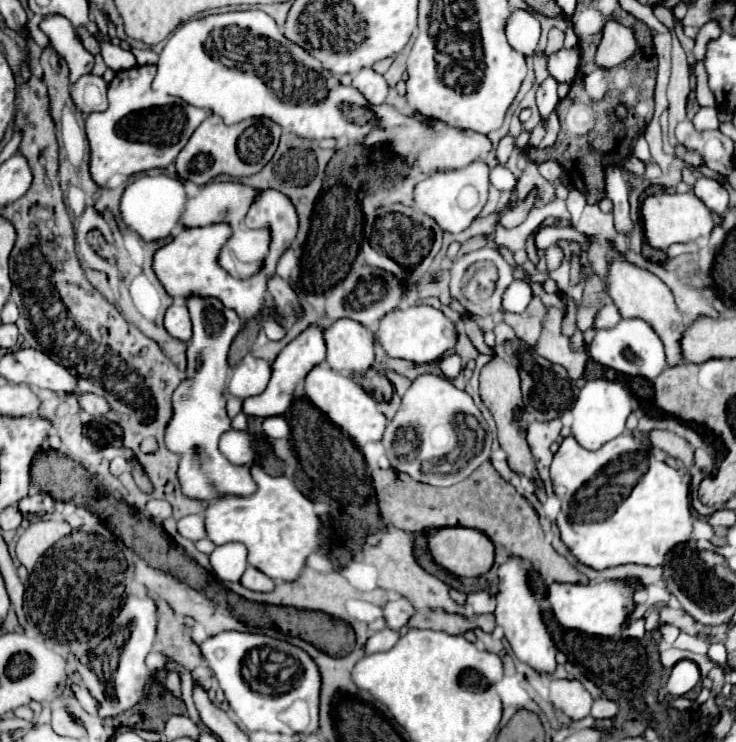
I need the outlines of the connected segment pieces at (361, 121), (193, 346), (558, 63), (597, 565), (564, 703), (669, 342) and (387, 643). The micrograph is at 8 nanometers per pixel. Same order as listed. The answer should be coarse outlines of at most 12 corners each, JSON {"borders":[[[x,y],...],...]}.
{"borders":[[[260,10],[180,24],[154,90],[226,124],[388,148],[424,174],[484,134],[372,106]],[[192,296],[188,378],[172,396],[166,448],[186,496],[256,492],[218,450],[230,430],[226,356],[244,322]],[[574,50],[550,54],[550,74],[572,82],[580,56]],[[632,434],[550,466],[580,564],[662,566],[692,534],[688,470]],[[552,680],[550,700],[572,720],[590,716],[578,680]],[[622,254],[608,260],[606,292],[622,318],[642,318],[680,364],[686,330],[672,292]],[[384,628],[366,642],[366,654],[390,650],[398,642],[396,630]]]}

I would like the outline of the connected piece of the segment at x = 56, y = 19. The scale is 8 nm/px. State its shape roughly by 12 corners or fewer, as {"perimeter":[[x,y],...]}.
{"perimeter":[[46,16],[38,28],[66,60],[70,82],[88,74],[94,56],[84,50],[72,22]]}

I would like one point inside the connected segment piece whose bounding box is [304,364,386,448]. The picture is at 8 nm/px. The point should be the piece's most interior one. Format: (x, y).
(341, 398)

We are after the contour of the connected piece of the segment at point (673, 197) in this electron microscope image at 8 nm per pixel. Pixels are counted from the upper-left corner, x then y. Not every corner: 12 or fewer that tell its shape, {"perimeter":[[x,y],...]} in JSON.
{"perimeter":[[692,192],[642,202],[646,242],[708,236],[712,212]]}

